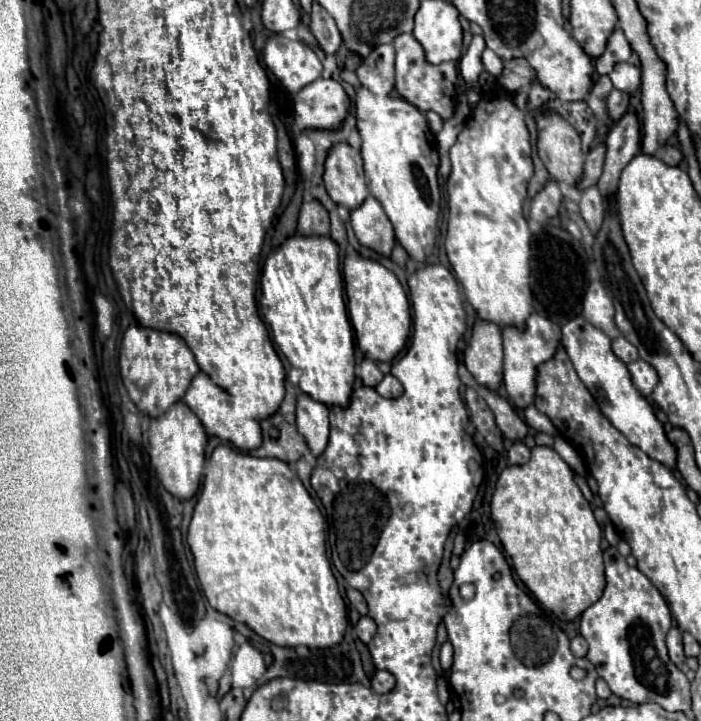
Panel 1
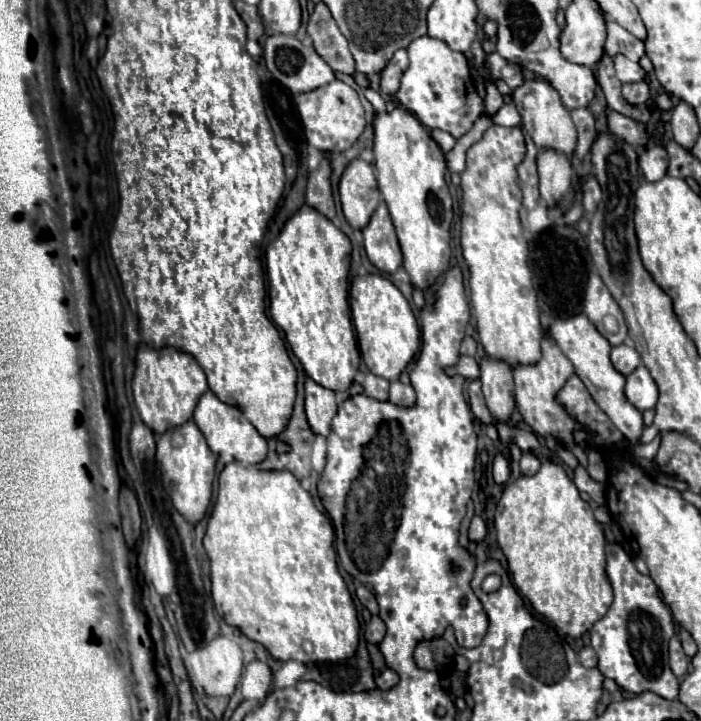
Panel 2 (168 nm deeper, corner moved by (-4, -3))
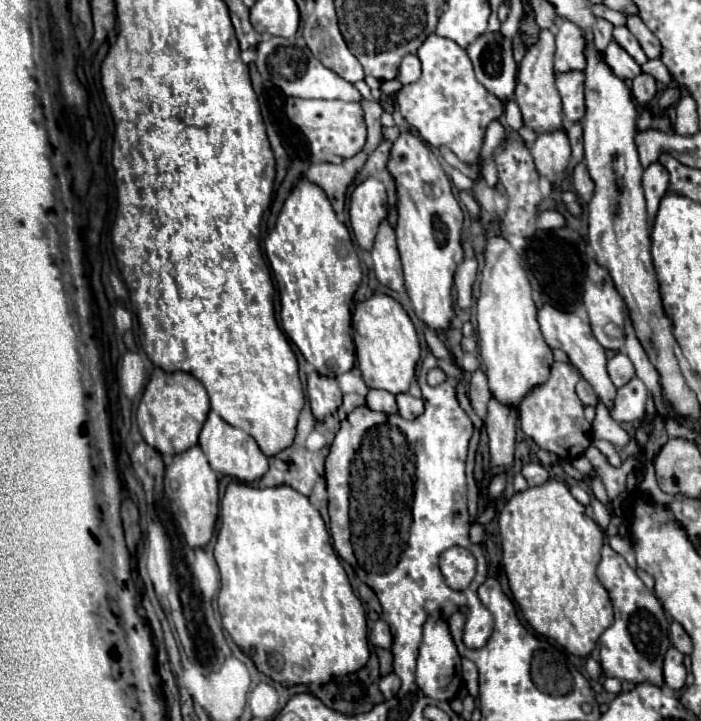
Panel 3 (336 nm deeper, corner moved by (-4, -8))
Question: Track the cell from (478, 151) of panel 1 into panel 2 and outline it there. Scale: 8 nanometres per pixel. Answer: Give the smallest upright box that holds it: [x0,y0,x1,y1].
[462,124,542,422]

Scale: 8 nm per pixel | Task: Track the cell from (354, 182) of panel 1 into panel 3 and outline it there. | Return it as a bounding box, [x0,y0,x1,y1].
[350,177,386,249]

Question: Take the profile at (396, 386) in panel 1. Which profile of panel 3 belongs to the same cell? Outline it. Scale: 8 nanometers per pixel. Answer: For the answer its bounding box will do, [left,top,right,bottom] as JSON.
[396,393,424,419]

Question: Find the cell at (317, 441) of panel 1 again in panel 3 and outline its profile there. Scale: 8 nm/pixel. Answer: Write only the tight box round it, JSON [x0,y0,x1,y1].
[306,373,342,423]

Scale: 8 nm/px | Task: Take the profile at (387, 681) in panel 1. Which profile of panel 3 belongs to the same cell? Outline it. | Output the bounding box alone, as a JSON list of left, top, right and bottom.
[378,673,400,699]

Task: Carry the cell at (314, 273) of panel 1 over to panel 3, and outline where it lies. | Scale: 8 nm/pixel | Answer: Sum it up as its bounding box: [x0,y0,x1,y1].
[264,177,362,377]

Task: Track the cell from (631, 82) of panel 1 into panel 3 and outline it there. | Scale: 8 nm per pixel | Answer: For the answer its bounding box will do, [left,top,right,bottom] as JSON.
[604,41,642,81]

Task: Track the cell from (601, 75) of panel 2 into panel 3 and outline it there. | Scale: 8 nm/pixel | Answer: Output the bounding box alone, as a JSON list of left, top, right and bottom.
[594,19,612,57]

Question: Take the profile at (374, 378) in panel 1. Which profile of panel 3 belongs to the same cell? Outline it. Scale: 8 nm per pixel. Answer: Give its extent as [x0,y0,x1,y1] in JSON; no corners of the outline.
[366,389,396,413]

